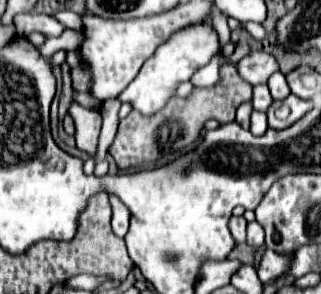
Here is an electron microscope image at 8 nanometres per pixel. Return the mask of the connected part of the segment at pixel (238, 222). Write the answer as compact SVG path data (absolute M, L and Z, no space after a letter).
M231 216L231 220L229 220L229 230L231 230L235 242L239 242L239 244L245 242L245 226L247 226L247 222L245 222L243 216Z

